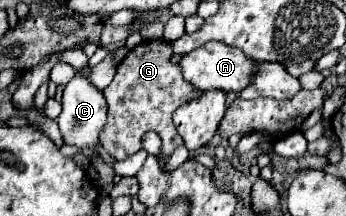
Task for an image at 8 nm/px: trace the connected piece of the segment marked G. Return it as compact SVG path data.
M146 39L126 53L112 83L104 89L108 101L108 121L104 125L104 131L100 133L100 143L114 159L122 161L134 155L136 151L140 151L142 135L146 131L156 131L162 139L158 163L162 171L168 171L162 159L168 159L170 153L182 145L182 139L172 123L172 115L176 107L200 97L200 91L180 75L180 65L170 63L172 55L174 51L169 41Z

